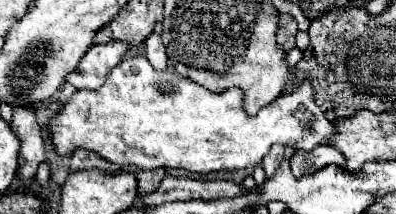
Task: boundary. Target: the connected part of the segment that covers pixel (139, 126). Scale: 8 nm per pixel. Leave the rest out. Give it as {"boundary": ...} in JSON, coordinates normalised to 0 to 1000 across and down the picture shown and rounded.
{"boundary":[[[321,266],[285,313],[245,425],[189,425],[154,491],[144,537],[119,565],[119,612],[139,715],[149,724],[179,724],[189,696],[220,696],[301,780],[346,780],[361,799],[417,780],[467,790],[482,808],[533,808],[654,771],[689,668],[740,678],[750,706],[785,706],[795,678],[826,668],[826,650],[846,621],[846,584],[821,556],[816,519],[790,472],[790,407],[780,379],[770,379],[745,435],[699,453],[699,472],[659,509],[649,547],[629,547],[614,509],[609,416],[538,435],[442,332],[386,322],[371,266]]]}

